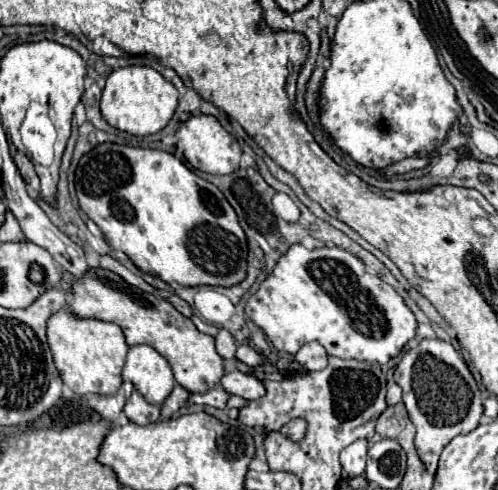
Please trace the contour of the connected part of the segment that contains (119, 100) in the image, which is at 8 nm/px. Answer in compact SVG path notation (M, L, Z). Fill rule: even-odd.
M122 67L108 75L102 91L102 117L116 129L136 137L158 133L168 125L178 105L178 91L152 67Z

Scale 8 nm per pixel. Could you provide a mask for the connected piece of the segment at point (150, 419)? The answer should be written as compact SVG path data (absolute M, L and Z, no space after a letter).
M132 391L124 405L124 415L134 423L154 423L160 417L160 407L148 403L138 391Z

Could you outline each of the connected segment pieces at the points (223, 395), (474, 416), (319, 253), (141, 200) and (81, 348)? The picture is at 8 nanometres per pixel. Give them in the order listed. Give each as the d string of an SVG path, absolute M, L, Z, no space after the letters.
M218 385L218 389L212 389L212 391L206 391L204 395L190 395L190 403L198 403L198 405L212 405L212 407L218 407L218 409L224 409L228 401L228 393Z
M422 339L416 349L404 353L394 371L396 383L402 387L404 405L410 421L416 425L416 449L428 473L436 473L442 449L462 433L470 433L482 417L480 389L460 357L460 353L442 339Z
M292 245L288 253L278 259L274 271L266 277L260 289L248 299L246 315L266 333L268 341L280 353L294 355L304 343L318 341L334 357L360 359L380 365L396 357L402 347L416 335L418 327L412 311L394 291L394 287L384 283L380 277L370 275L362 259L340 247L306 249L302 245Z
M102 143L80 159L76 195L80 209L100 227L110 247L124 251L144 273L184 287L232 287L246 277L248 243L236 211L214 183L192 173L180 159L166 151Z
M64 309L52 315L48 321L48 343L62 381L76 395L116 395L122 385L120 373L128 353L124 333L116 323L98 319L72 319L72 315L68 315L68 309Z

